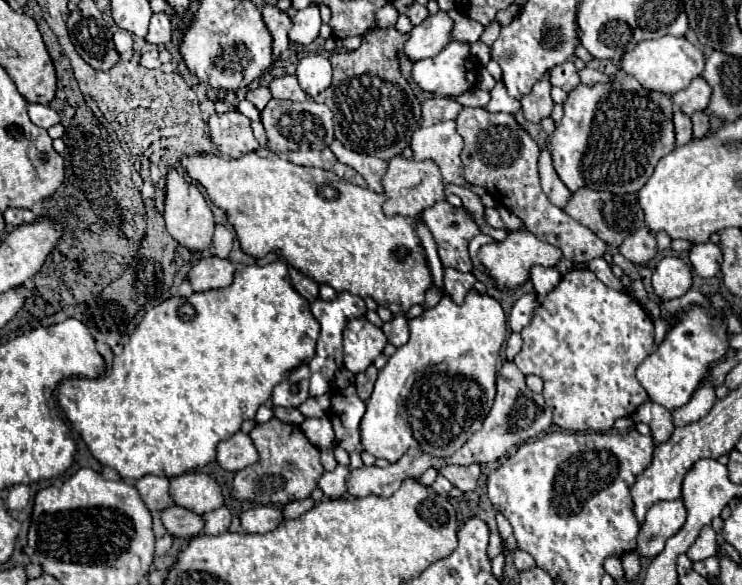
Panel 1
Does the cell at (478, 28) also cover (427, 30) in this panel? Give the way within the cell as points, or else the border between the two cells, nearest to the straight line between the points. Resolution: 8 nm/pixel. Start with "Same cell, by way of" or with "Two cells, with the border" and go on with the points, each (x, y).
Two cells, with the border (449, 12), (450, 17), (454, 20), (454, 28), (452, 29), (451, 40)

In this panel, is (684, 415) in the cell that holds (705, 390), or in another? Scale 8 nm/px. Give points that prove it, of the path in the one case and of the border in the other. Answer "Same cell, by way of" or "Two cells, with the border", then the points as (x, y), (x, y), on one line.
Same cell, by way of (698, 405)

